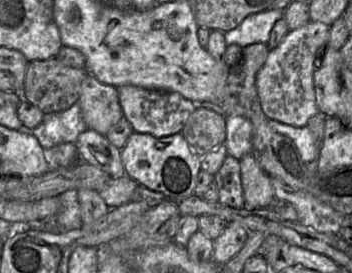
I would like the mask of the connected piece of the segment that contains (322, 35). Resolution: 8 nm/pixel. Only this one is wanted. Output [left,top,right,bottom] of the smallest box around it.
[256,21,329,127]

